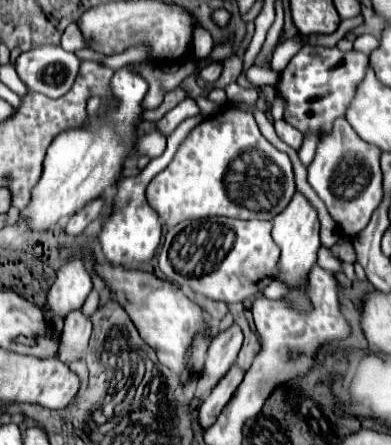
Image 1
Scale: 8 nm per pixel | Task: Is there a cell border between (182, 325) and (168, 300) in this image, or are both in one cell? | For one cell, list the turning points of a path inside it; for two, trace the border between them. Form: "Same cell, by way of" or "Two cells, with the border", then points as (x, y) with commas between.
Same cell, by way of (176, 313)

